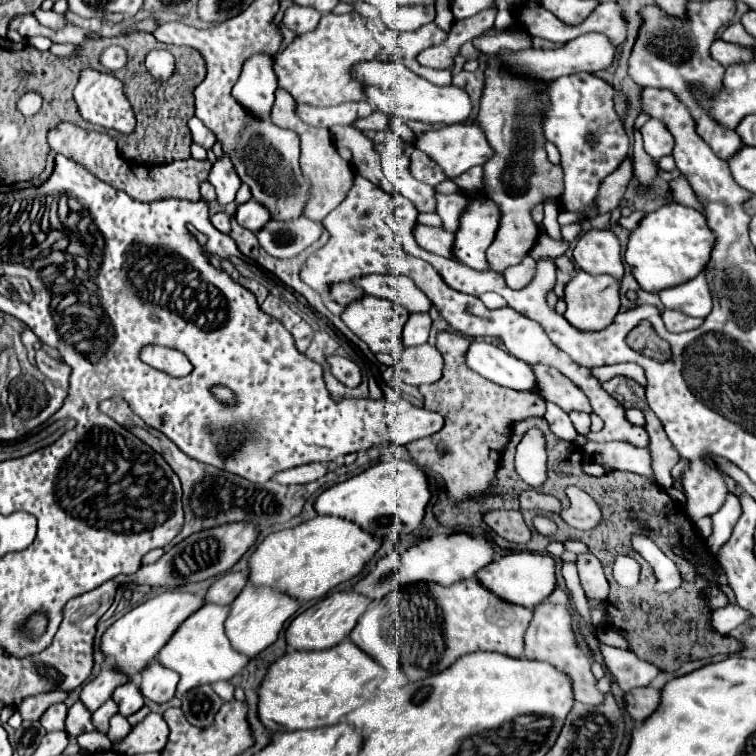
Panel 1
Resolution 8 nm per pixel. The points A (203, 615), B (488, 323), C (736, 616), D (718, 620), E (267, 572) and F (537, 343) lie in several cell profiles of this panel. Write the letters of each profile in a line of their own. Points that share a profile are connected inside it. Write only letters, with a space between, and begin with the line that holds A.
A
B F
C D
E

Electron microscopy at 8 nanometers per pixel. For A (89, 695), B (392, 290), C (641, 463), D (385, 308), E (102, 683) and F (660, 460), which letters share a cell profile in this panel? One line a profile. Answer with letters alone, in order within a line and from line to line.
A E
B
C
D
F

